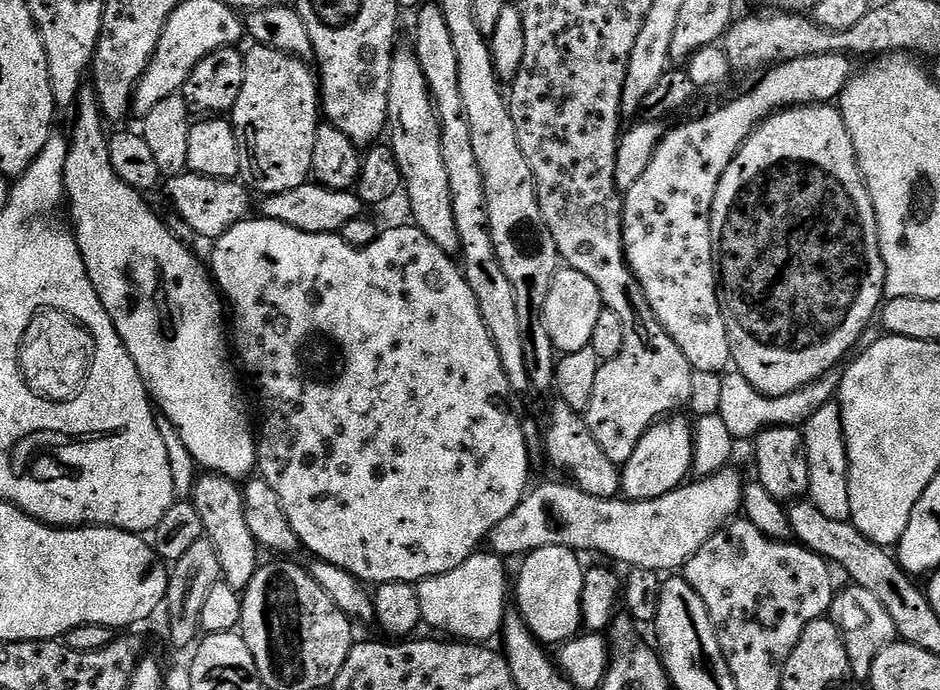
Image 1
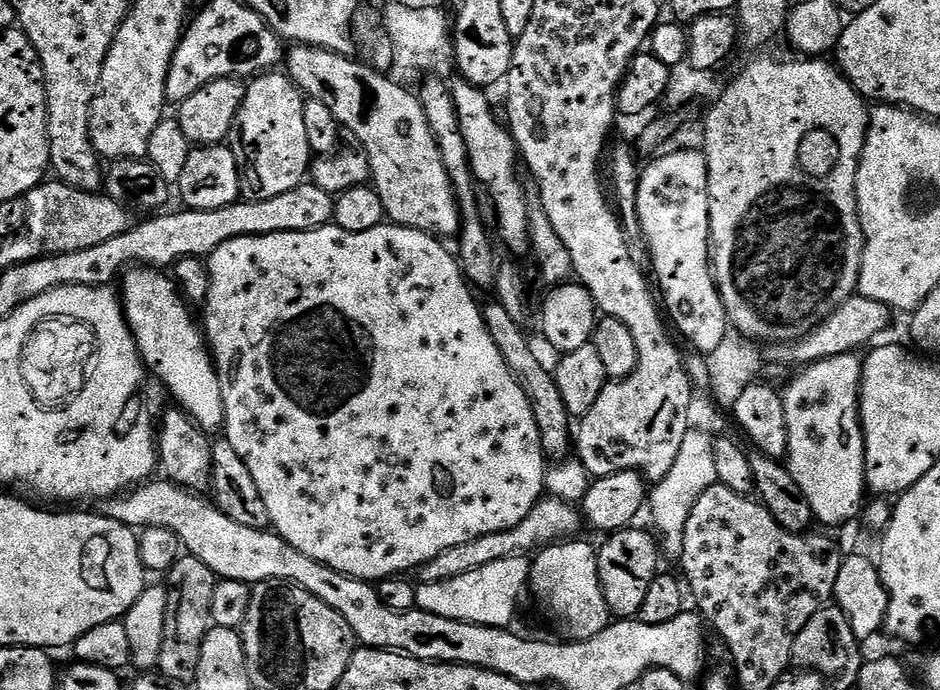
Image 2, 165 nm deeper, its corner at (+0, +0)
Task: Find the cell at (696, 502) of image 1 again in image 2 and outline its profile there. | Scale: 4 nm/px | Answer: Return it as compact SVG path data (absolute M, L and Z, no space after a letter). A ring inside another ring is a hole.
M541 499L540 503L534 506L534 510L530 510L530 514L526 514L526 518L522 518L522 522L518 522L518 526L505 532L495 532L494 534L486 534L482 538L474 538L474 542L464 542L462 546L456 546L454 550L443 552L438 558L423 564L418 569L419 583L446 582L450 578L458 578L458 574L470 574L470 570L490 566L490 562L528 554L549 542L559 541L571 533L568 531L572 528L572 508L573 505L567 500Z

